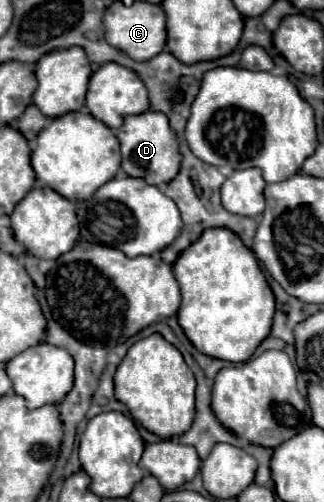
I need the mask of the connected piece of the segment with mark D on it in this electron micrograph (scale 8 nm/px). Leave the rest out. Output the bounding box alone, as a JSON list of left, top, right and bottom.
[117,111,181,185]

